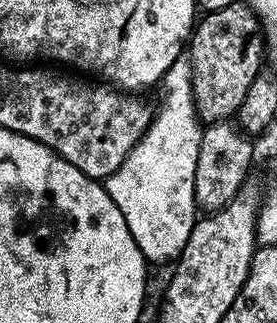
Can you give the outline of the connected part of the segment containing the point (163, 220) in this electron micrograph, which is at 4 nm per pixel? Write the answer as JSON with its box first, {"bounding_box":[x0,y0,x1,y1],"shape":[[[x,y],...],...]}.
{"bounding_box":[103,55,203,262],"shape":[[[182,55],[165,73],[165,98],[155,109],[149,129],[135,143],[123,163],[103,184],[107,195],[119,207],[139,251],[146,262],[169,261],[181,256],[183,247],[199,220],[195,199],[195,163],[199,163],[199,143],[203,122],[197,117],[191,87],[191,63]]]}

